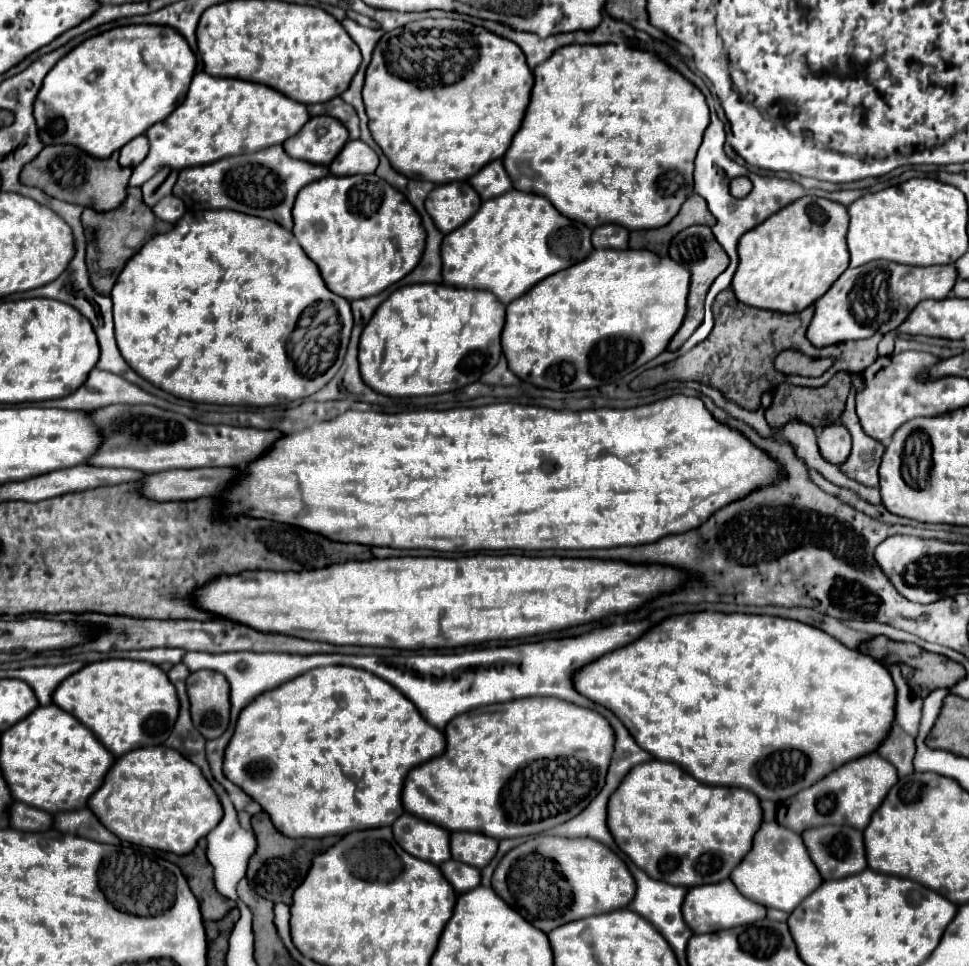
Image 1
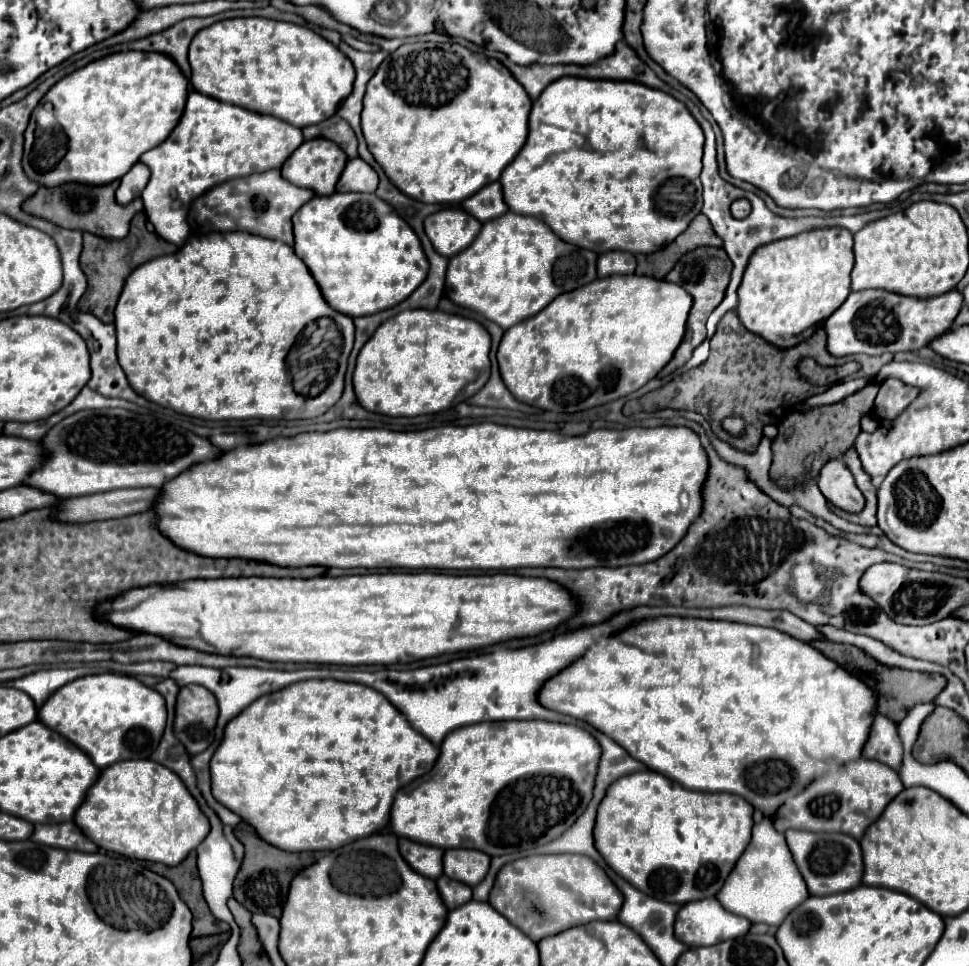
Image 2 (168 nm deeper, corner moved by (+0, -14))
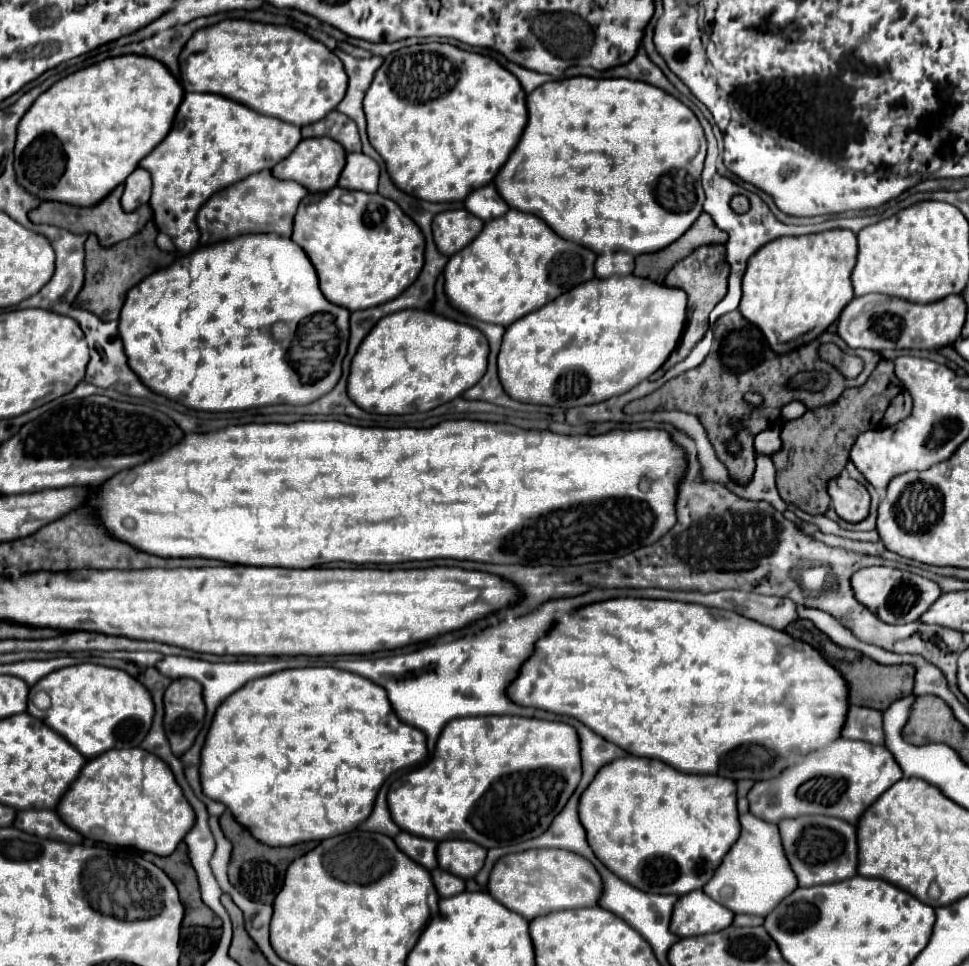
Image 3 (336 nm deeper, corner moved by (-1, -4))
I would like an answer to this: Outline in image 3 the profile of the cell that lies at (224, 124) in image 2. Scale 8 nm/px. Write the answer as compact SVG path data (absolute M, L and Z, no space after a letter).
M190 92L184 94L182 104L178 106L174 126L168 132L168 136L140 162L144 170L152 176L152 198L150 206L154 210L154 222L160 232L168 234L176 248L182 254L190 254L198 248L200 230L196 226L196 214L200 206L216 194L216 190L224 190L224 186L230 186L234 182L240 182L242 178L256 174L258 170L270 170L274 168L282 158L286 158L302 140L300 128L288 122L282 122L272 116L264 116L260 112L254 112L252 108L238 104L234 100L222 98L218 94L198 94Z

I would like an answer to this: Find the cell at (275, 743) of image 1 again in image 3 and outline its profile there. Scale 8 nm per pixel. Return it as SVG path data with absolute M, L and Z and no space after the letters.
M296 668L296 670L282 670L264 678L256 678L254 682L246 682L246 686L238 690L238 694L232 694L230 698L226 698L226 702L222 702L222 706L218 706L200 752L202 758L200 778L202 778L202 792L208 798L222 802L232 812L234 820L242 824L258 842L276 848L276 846L294 846L312 840L320 842L358 828L370 816L376 794L384 784L384 780L402 768L410 768L424 762L426 756L428 756L426 736L420 730L414 730L414 726L404 724L394 714L386 690L382 690L382 686L374 684L364 676L338 670L338 668Z

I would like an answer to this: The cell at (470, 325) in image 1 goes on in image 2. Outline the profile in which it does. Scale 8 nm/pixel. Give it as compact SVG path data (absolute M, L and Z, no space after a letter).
M415 308L385 320L357 356L353 386L363 408L387 416L421 416L475 396L489 380L491 336L471 318Z

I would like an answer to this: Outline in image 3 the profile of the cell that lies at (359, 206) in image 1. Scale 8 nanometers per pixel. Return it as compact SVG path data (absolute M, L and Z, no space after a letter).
M338 186L328 192L308 194L298 206L292 240L306 252L308 260L312 262L326 300L350 312L374 308L398 298L398 294L402 294L402 290L406 290L406 286L410 286L414 278L418 278L424 266L422 232L418 230L414 220L410 220L402 212L402 208L398 208L396 202L382 198L380 194L350 192Z

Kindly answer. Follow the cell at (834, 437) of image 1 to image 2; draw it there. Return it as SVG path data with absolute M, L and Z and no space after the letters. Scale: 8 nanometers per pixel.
M829 460L829 464L825 464L825 468L821 468L817 486L831 504L835 504L843 510L859 512L865 504L865 498L857 490L853 474L849 472L849 468L843 460Z

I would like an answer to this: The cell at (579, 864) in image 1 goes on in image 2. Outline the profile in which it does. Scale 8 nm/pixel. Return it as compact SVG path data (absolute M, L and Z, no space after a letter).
M539 854L505 864L495 880L489 904L533 942L593 920L617 920L623 896L603 868L581 854Z

